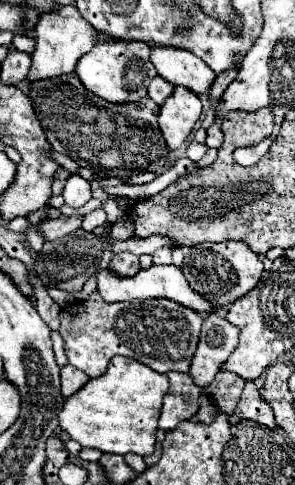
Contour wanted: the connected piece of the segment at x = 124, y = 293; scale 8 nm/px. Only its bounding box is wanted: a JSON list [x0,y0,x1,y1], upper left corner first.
[97,264,219,314]

